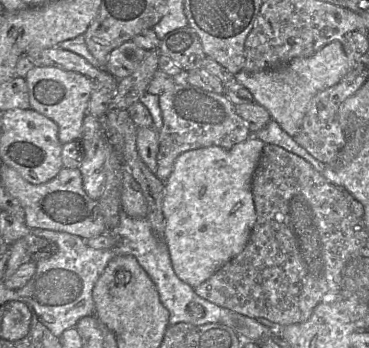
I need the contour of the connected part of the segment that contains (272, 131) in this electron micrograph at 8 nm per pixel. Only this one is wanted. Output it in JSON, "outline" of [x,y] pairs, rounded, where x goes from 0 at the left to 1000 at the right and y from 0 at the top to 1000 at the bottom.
{"outline":[[[734,342],[724,359],[702,376],[691,382],[678,379],[678,391],[710,402],[718,414],[745,414],[767,422],[778,434],[818,451],[870,500],[878,491],[881,471],[854,457],[818,420],[805,414],[802,405],[740,342]]]}

